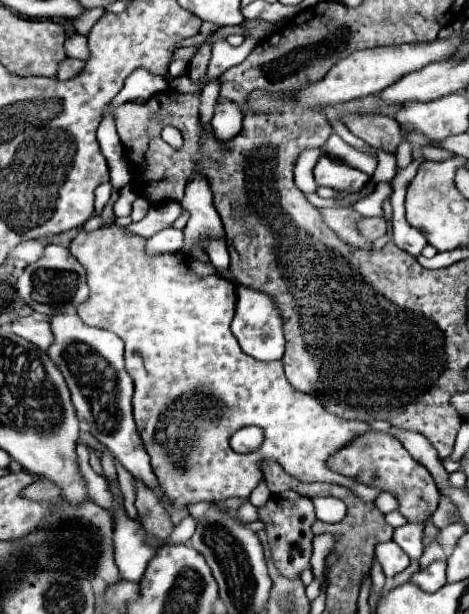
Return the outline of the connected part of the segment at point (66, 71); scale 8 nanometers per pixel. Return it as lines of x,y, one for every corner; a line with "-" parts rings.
66,57
64,61
60,61
56,77
58,77
58,79
70,79
70,77
78,75
78,73
82,71
82,67
84,67
84,61
80,61
80,59
72,59
72,57

